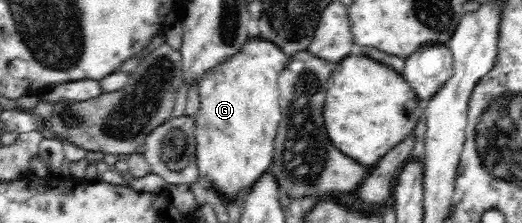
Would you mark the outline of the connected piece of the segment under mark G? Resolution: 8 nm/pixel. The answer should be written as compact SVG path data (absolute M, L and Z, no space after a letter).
M254 37L240 52L233 54L228 61L218 65L213 72L200 82L198 88L199 110L192 116L195 125L196 148L194 164L198 167L198 179L223 204L236 205L240 190L250 188L269 172L275 153L275 138L282 120L278 80L281 70L288 64L289 56L268 41Z

